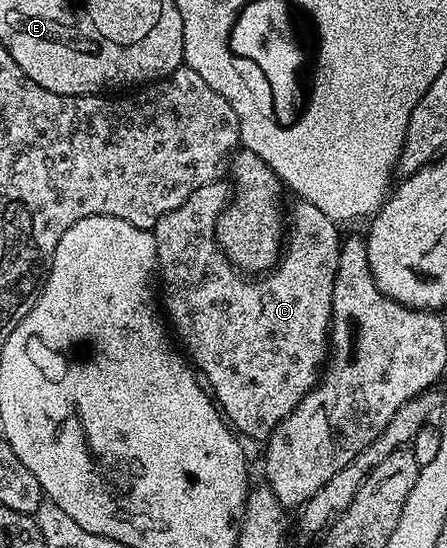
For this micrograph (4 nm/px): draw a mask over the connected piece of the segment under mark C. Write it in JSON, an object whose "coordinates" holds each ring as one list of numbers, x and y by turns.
{"coordinates":[[227,182,207,183,202,185,202,189,194,189,194,193,190,193,190,197,186,197,186,201,182,201,182,205,178,205,178,209,170,209,170,213,163,215,151,232,156,242,158,279,159,282,164,282,162,307,166,312,167,322,170,324,175,338,182,344,183,350,186,352,187,358,194,364,195,370,206,380,207,386,210,388,211,394,214,396,215,402,218,404,225,420,245,440,260,439,260,441,264,441,272,434,275,427,300,404,302,397,306,397,306,393,310,393,322,378,322,368,325,366,326,356,330,350,332,294,336,284,336,270,338,269,342,234,340,235,339,229,336,228,339,227,337,220,326,217,326,213,322,213,322,209,303,201,293,202,292,211,290,207,286,215,286,242,282,248,280,262,257,281,255,278,245,277,241,272,237,271,232,266,232,262,224,255,224,250,216,244,216,222,229,202,230,187]]}

